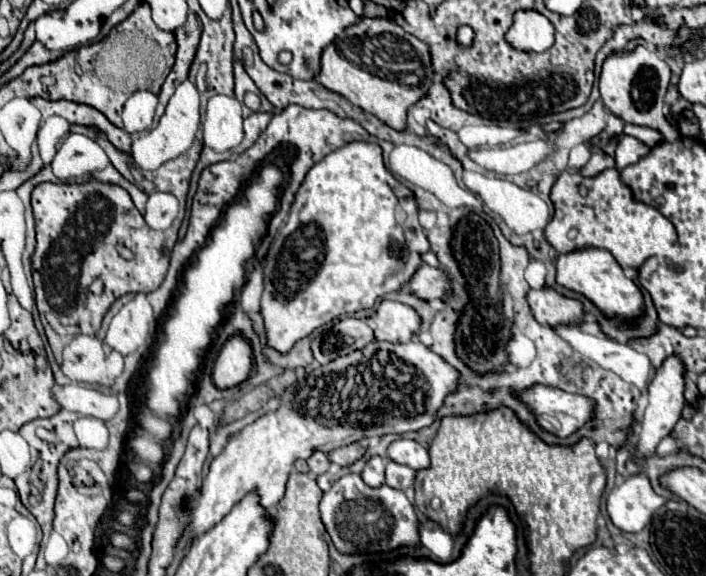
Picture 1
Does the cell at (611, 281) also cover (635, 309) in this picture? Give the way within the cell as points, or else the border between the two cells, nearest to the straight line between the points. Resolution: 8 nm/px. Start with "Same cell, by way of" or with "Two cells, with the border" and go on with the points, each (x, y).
Same cell, by way of (620, 300)

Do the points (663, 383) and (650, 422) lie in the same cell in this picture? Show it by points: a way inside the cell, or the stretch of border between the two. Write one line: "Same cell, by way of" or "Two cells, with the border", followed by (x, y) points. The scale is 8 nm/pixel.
Same cell, by way of (658, 405)

